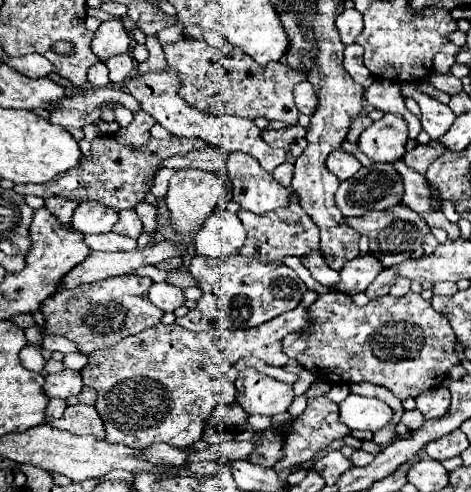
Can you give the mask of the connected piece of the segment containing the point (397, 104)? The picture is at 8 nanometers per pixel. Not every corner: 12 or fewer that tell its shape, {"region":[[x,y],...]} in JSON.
{"region":[[376,79],[364,99],[384,113],[408,123],[410,139],[422,129],[406,109],[398,83]]}

